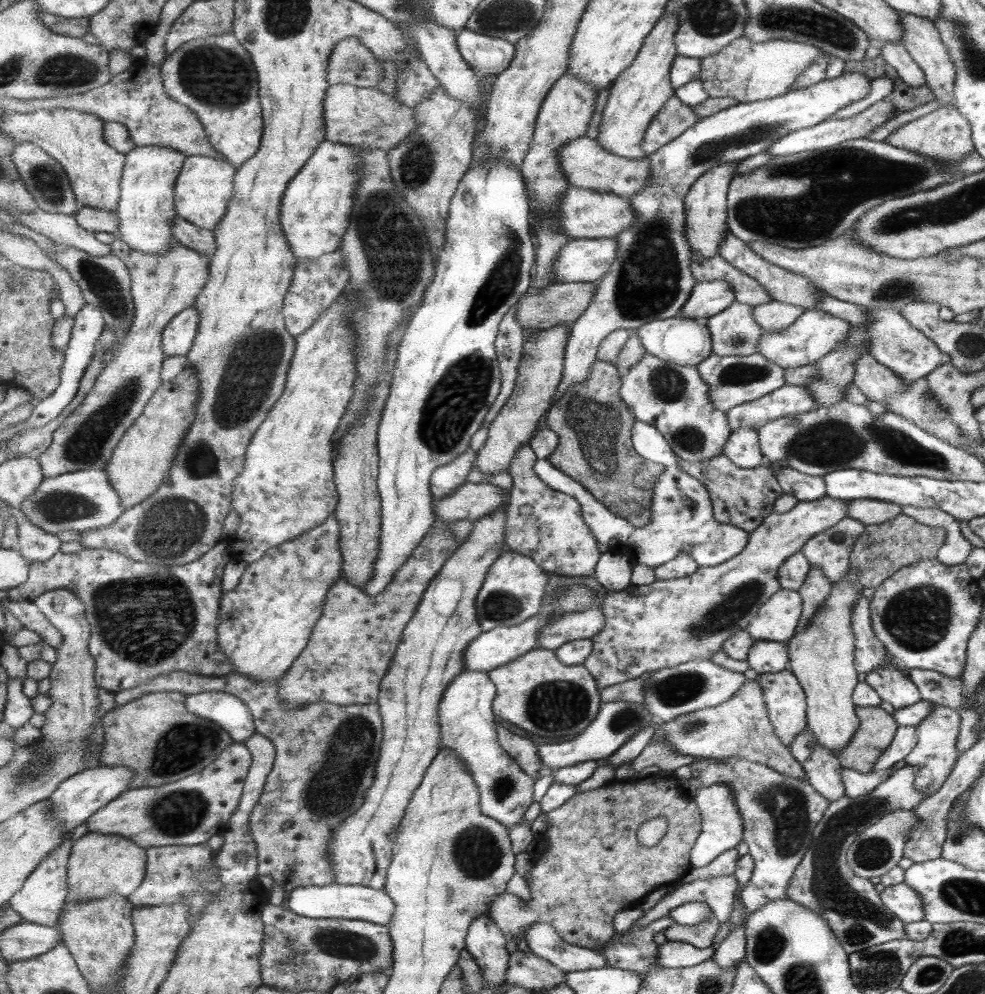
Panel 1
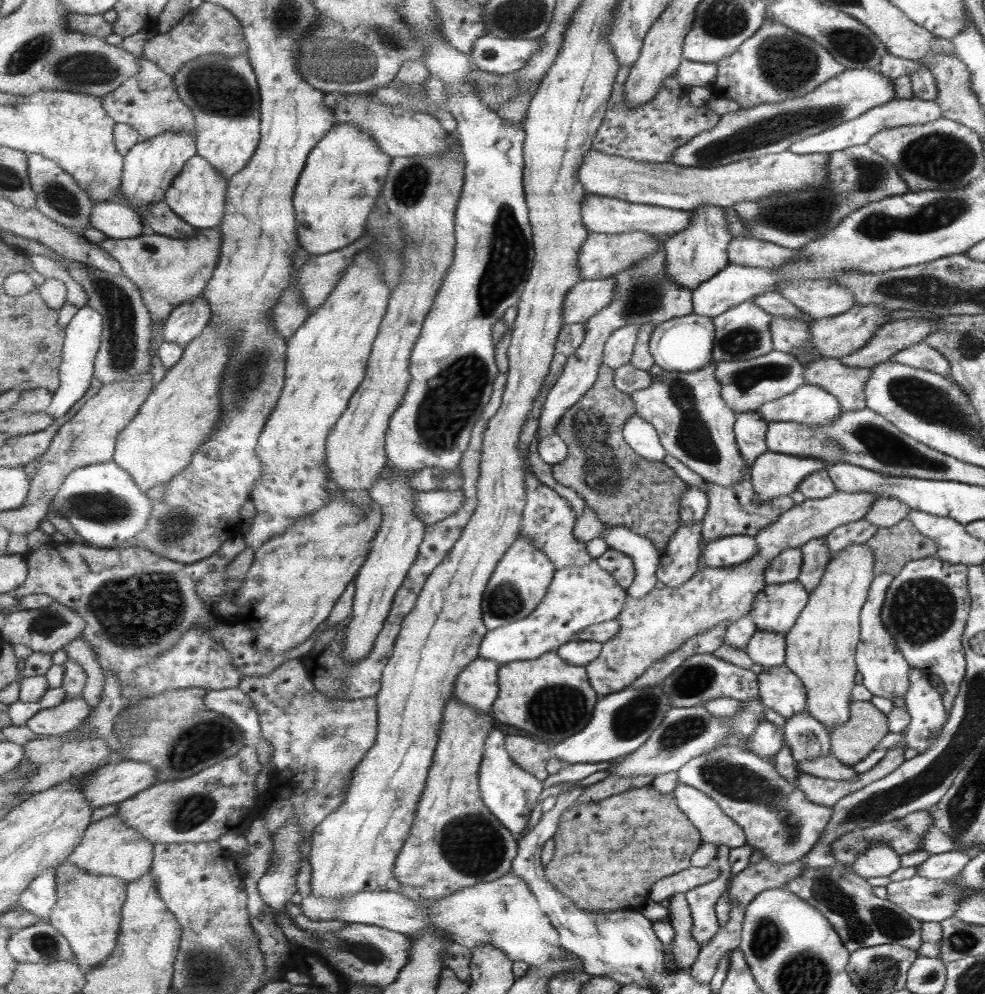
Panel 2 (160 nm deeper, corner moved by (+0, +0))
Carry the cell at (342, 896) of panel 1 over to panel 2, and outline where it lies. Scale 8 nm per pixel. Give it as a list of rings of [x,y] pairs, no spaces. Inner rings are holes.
[[[514,868],[493,882],[482,882],[474,887],[462,888],[461,891],[454,892],[446,896],[445,899],[439,899],[429,904],[407,898],[403,892],[371,890],[335,899],[311,894],[299,897],[297,901],[303,908],[302,917],[317,920],[317,922],[343,920],[350,924],[360,923],[379,926],[405,935],[415,935],[419,931],[435,929],[435,931],[441,931],[441,933],[451,936],[456,944],[461,944],[471,950],[477,949],[479,945],[495,945],[497,949],[507,953],[511,961],[523,961],[530,967],[541,967],[547,963],[560,946],[559,932],[551,925],[550,917],[547,917],[547,914],[543,911],[538,896],[535,896],[530,885],[515,872]]]

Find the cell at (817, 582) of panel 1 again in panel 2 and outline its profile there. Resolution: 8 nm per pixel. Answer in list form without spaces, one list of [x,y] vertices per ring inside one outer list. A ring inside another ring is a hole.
[[[811,539],[798,549],[802,553],[802,569],[797,582],[810,594],[815,587],[819,586],[819,580],[831,556],[823,539]]]

